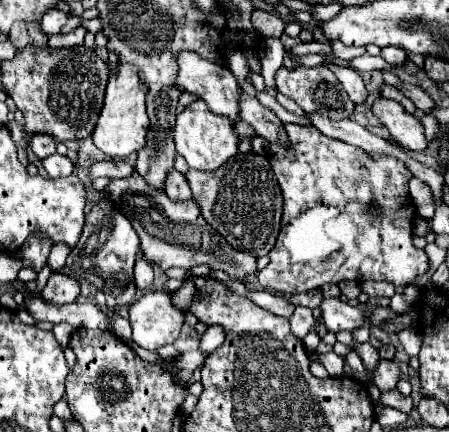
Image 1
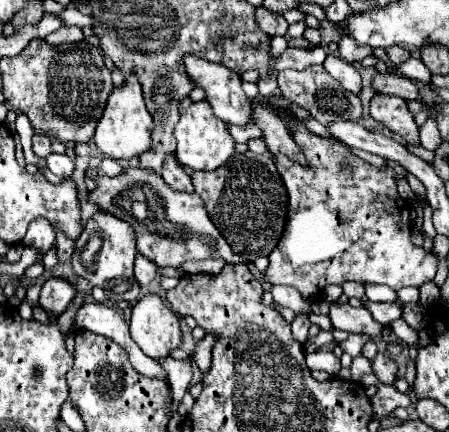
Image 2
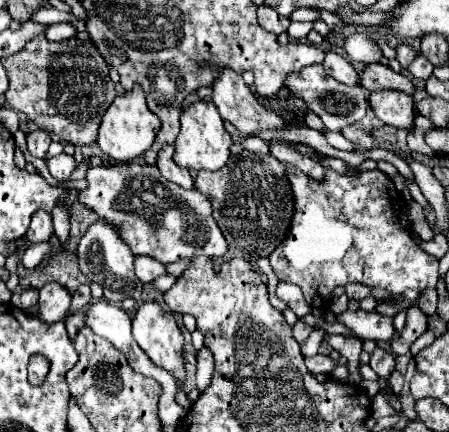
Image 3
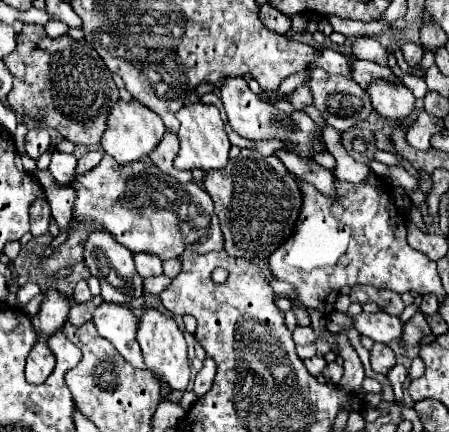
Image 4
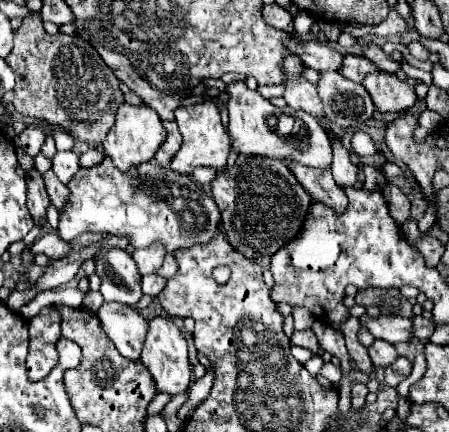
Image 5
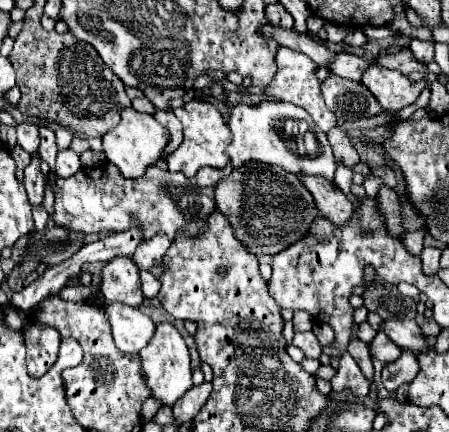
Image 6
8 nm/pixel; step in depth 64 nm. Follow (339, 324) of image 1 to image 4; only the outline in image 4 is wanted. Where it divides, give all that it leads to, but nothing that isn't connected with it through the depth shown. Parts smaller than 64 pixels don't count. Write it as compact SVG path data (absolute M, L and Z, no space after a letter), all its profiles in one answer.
M376 312L376 314L358 314L354 316L356 330L364 336L370 336L374 342L388 344L392 340L398 340L404 330L404 322L398 316L390 316L386 312Z

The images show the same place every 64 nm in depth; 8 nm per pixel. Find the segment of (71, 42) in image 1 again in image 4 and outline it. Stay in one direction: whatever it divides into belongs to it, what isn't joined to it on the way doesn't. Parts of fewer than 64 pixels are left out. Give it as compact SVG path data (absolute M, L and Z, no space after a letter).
M46 22L44 24L44 28L46 28L46 32L48 32L48 36L50 38L56 38L56 36L64 36L64 34L68 34L68 26L66 24L62 24L62 22Z

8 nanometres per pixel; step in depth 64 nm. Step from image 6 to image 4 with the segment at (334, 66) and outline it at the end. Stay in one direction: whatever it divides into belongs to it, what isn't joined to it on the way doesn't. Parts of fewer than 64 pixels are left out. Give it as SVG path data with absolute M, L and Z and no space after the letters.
M352 58L350 60L350 78L354 82L358 82L362 88L368 88L368 84L376 78L382 78L382 80L394 80L394 82L400 82L392 70L388 66L380 66L376 62L370 62L370 60L358 60L358 58Z

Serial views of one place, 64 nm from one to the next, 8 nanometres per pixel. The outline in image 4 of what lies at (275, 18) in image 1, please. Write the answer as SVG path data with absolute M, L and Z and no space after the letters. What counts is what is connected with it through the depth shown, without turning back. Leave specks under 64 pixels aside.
M264 4L264 6L260 8L260 20L262 20L262 24L264 24L268 30L278 32L278 34L286 34L286 32L290 30L290 26L292 26L290 16L284 14L284 12L280 12L280 10L274 8L272 4Z

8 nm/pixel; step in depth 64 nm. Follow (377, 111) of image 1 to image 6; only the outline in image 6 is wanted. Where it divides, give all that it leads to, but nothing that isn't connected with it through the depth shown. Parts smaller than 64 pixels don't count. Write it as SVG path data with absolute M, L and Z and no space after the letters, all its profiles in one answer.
M374 64L362 74L362 84L368 86L376 100L380 100L382 108L402 110L404 106L416 102L426 86L426 80L410 80L396 70Z

